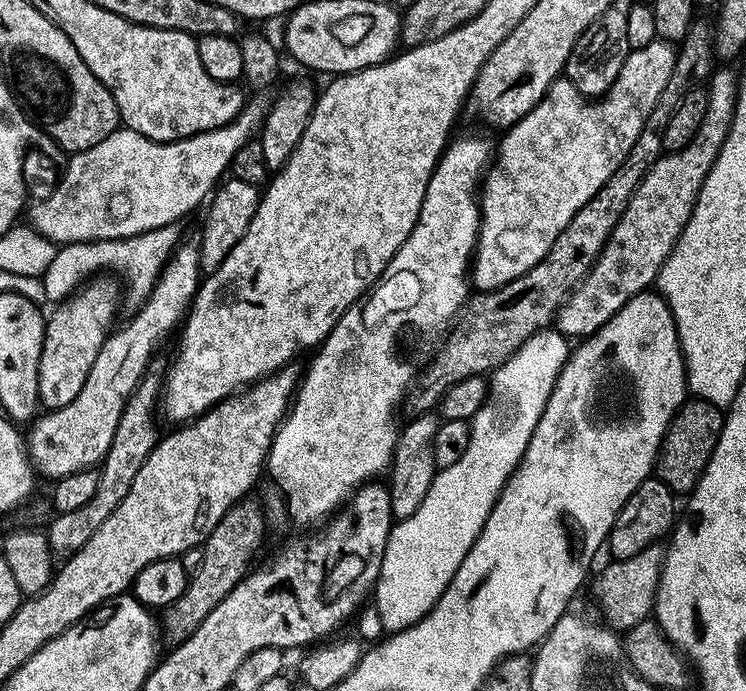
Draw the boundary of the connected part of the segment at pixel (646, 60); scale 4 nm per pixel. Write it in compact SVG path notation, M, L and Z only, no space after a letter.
M657 38L650 41L646 46L633 48L625 55L622 70L618 74L616 81L610 86L610 90L605 92L603 96L593 100L581 96L579 90L568 79L556 80L550 86L548 93L540 99L538 106L534 106L534 110L530 110L530 114L526 114L513 128L507 129L501 135L504 137L500 140L500 148L498 144L494 152L494 159L489 163L482 177L482 187L478 192L480 235L476 237L476 250L474 259L470 264L470 280L475 287L477 284L480 290L491 290L509 284L514 278L518 278L530 271L548 253L550 246L558 238L558 234L562 234L562 230L570 222L570 218L574 218L574 214L578 214L578 210L582 210L582 206L586 206L586 202L590 202L590 198L594 198L594 194L598 194L598 190L602 190L602 186L606 186L610 174L614 174L614 170L618 170L618 166L626 158L630 146L634 146L638 134L644 128L644 120L652 112L652 108L658 102L658 94L662 94L662 90L674 70L675 61L676 48L667 40Z

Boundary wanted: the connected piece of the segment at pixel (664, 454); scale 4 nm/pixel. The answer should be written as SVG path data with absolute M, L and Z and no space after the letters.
M704 402L692 403L696 404L685 403L673 418L672 425L668 427L668 432L660 444L660 455L656 458L654 469L658 479L676 494L691 493L696 487L701 474L710 462L722 427L721 413L715 407Z

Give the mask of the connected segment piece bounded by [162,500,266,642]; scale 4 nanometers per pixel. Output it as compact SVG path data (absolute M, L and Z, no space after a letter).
M251 500L237 501L230 511L218 522L205 540L200 554L202 560L187 588L175 604L169 604L162 612L162 628L168 631L172 642L184 640L197 626L225 600L226 595L234 590L238 582L244 580L251 569L252 558L257 554L266 534L266 526L262 523L262 510L258 503Z

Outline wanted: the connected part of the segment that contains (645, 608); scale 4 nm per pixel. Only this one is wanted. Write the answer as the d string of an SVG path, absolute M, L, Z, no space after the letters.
M659 543L634 554L634 558L612 560L596 580L596 592L604 607L603 619L617 630L633 628L653 615L660 594L660 575L664 572L665 549Z

